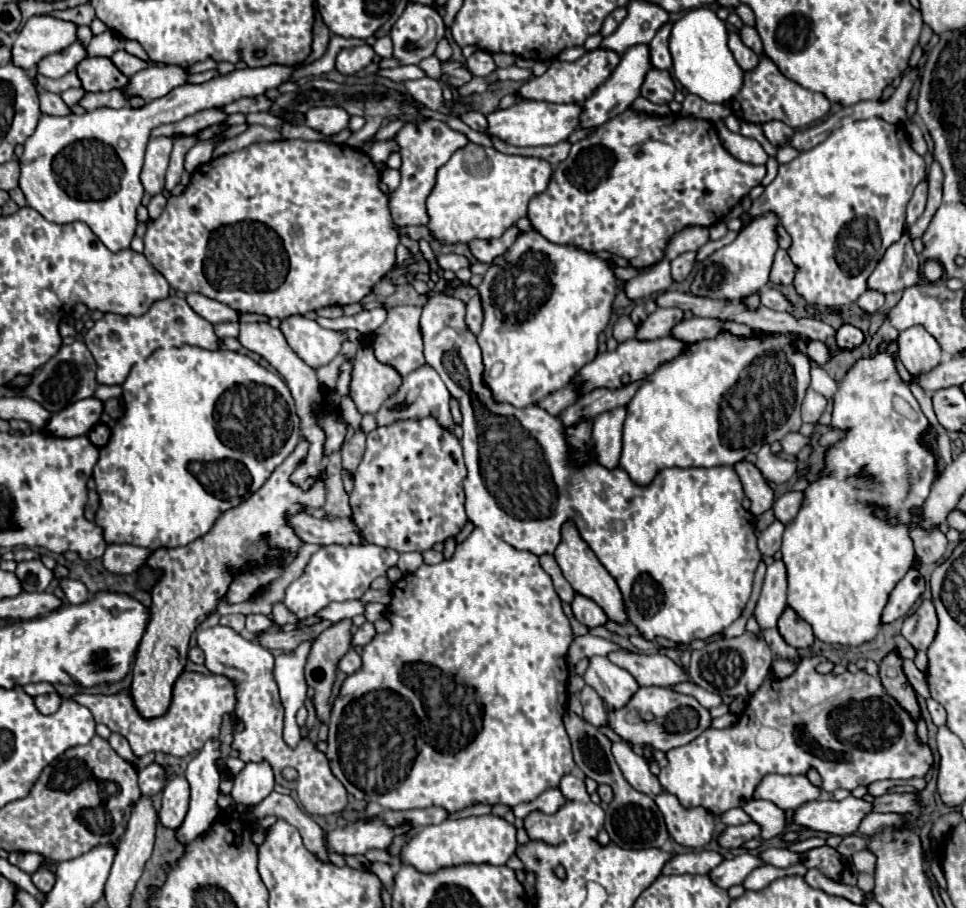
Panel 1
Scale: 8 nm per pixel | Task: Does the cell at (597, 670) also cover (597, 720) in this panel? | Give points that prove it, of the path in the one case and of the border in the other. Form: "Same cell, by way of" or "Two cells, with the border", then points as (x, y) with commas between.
Two cells, with the border (585, 685), (591, 686), (592, 688), (594, 688), (596, 692), (598, 692), (598, 694), (604, 699), (606, 708), (608, 710)

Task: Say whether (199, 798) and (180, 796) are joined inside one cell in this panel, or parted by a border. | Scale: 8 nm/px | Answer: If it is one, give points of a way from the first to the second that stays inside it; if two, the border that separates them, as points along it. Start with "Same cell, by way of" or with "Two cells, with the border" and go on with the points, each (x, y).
Two cells, with the border (175, 830), (182, 825), (182, 822), (186, 817), (187, 809), (189, 808), (190, 803), (190, 785), (188, 780), (186, 780), (185, 775)

